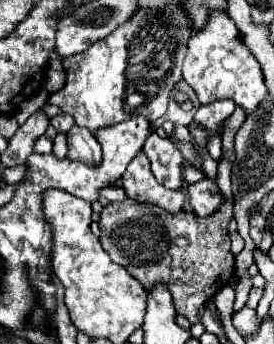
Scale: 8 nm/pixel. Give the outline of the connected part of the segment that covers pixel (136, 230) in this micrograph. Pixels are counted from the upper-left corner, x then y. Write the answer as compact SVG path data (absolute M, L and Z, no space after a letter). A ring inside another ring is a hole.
M236 106L233 114L225 120L221 137L223 158L218 164L216 183L226 202L212 216L198 218L190 212L168 214L158 206L140 204L136 200L112 202L100 214L100 242L112 262L126 268L144 286L144 290L152 290L152 286L164 282L172 294L176 312L186 316L190 324L200 322L200 306L204 306L234 276L234 256L230 252L228 236L228 222L233 218L234 203L231 171L236 159L234 137L245 119L244 110ZM178 238L180 244L176 242Z

